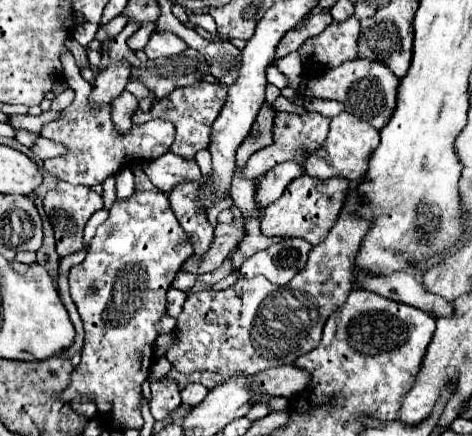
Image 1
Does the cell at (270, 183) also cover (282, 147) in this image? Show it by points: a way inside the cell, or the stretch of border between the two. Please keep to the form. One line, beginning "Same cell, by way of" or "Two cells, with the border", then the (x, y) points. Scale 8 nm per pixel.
Two cells, with the border (256, 181), (261, 176), (264, 176), (272, 167), (279, 164), (292, 162), (304, 169)

